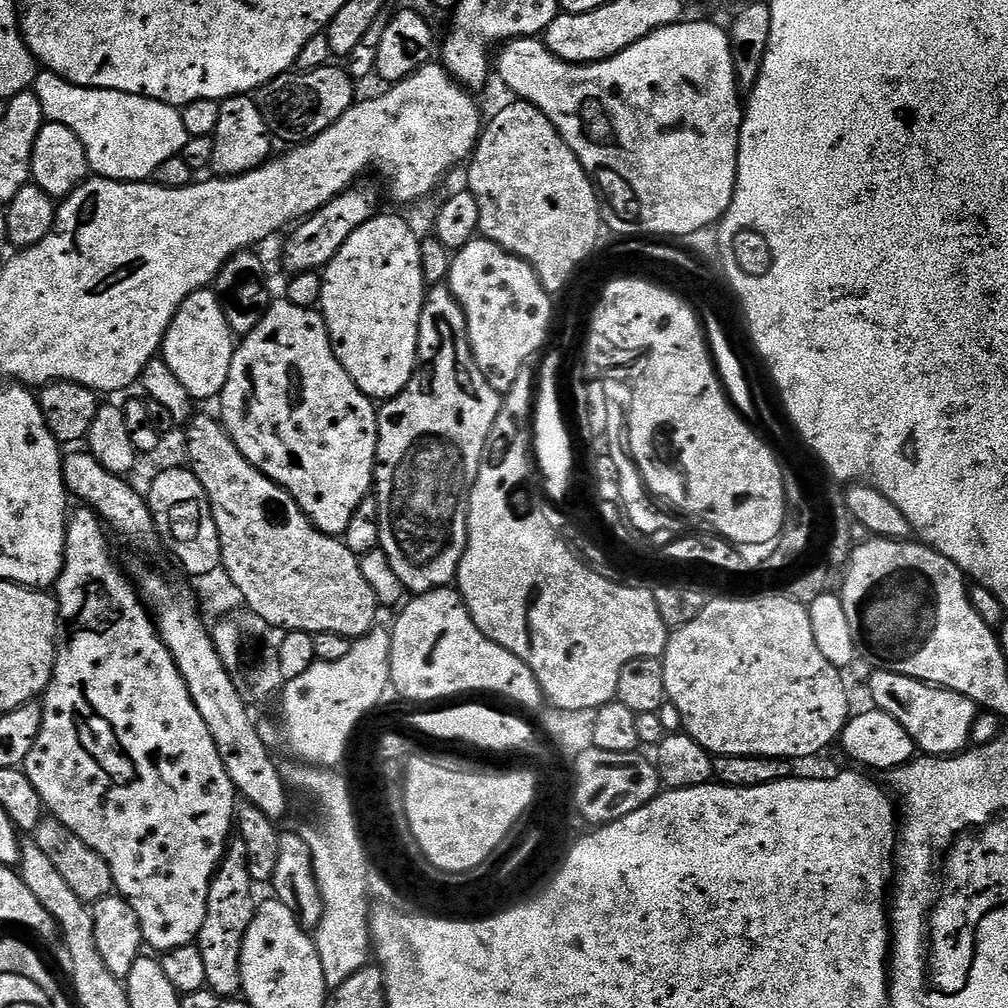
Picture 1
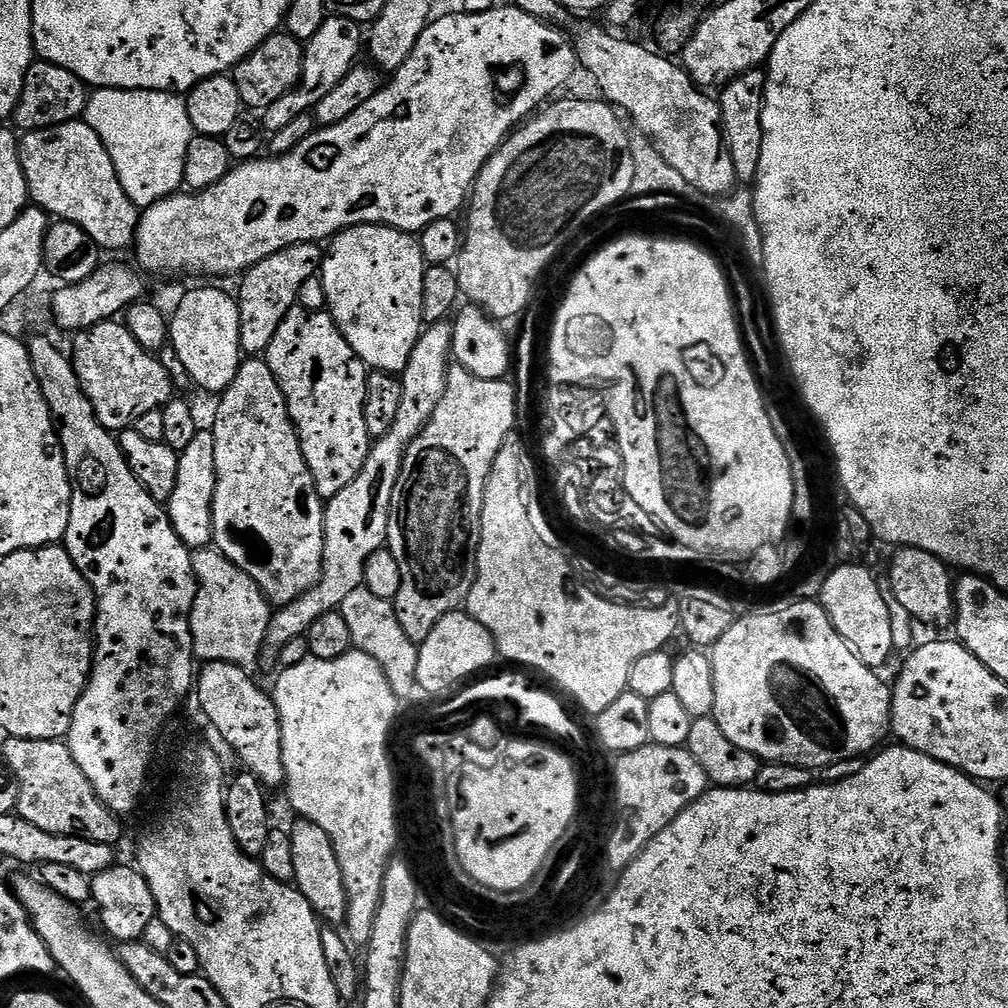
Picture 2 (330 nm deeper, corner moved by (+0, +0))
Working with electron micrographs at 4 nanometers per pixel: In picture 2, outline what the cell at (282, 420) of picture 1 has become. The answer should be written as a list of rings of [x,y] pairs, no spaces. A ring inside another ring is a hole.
[[[299,306],[292,308],[290,314],[286,314],[282,326],[278,326],[278,334],[274,334],[274,342],[270,342],[266,359],[270,370],[274,370],[274,378],[278,378],[278,386],[282,386],[282,394],[286,398],[288,413],[292,419],[293,426],[296,427],[297,434],[300,435],[302,454],[306,458],[306,466],[310,466],[310,474],[314,478],[320,499],[325,502],[330,501],[334,498],[334,494],[346,490],[346,486],[350,486],[350,482],[354,482],[354,478],[358,478],[358,474],[368,457],[370,437],[366,426],[366,418],[364,417],[364,399],[366,398],[366,378],[368,377],[369,369],[356,357],[354,350],[351,349],[351,346],[346,342],[346,338],[341,334],[340,327],[334,323],[327,311],[311,312]]]

